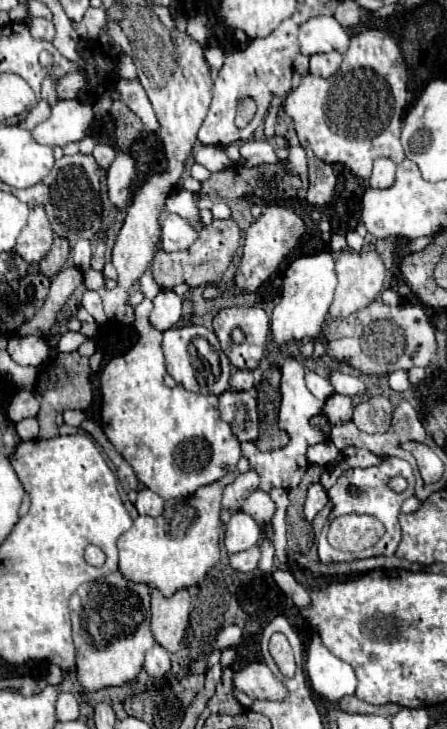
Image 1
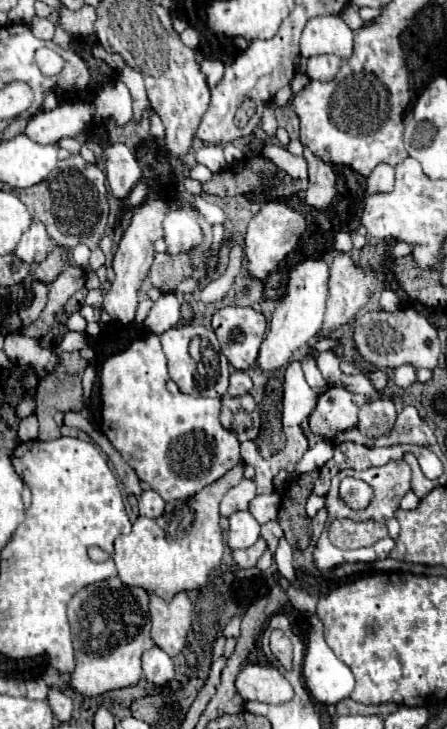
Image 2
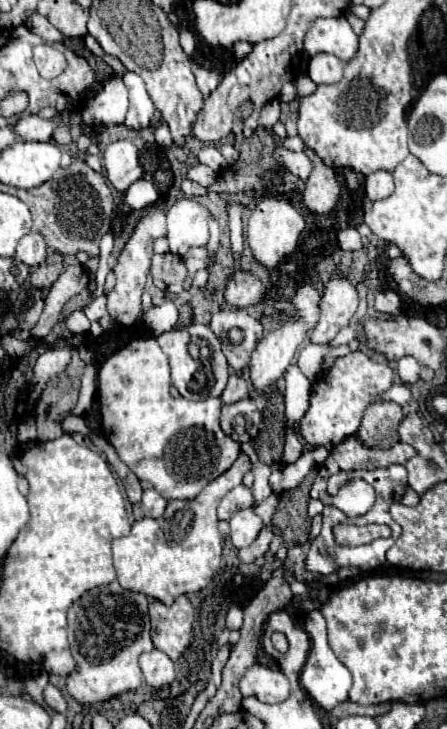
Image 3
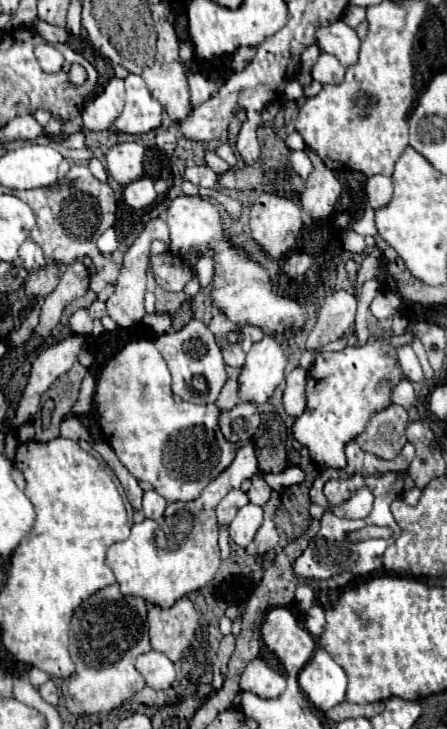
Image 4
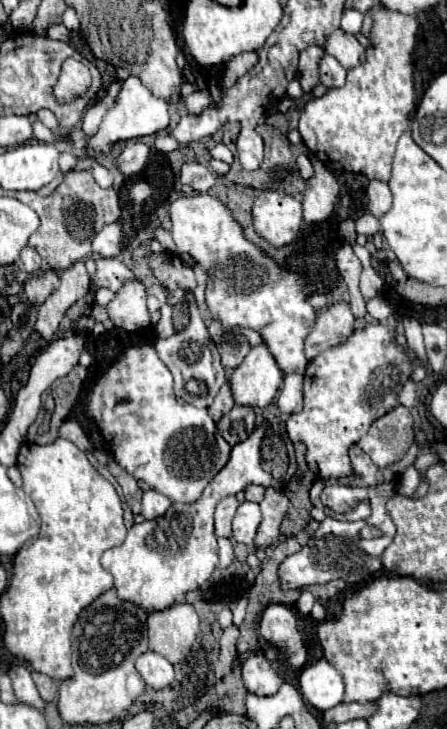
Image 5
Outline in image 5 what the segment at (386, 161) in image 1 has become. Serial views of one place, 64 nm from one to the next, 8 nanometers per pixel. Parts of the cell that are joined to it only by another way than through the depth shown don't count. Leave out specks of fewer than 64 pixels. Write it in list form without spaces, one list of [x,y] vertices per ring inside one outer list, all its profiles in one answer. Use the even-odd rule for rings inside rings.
[[[370,180],[368,184],[368,210],[380,218],[384,212],[388,212],[388,208],[392,206],[392,192],[388,182],[384,180]]]

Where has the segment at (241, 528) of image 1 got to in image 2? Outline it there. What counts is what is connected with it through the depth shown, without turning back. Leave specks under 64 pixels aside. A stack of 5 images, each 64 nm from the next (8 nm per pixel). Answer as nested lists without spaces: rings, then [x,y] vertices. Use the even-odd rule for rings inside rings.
[[[234,512],[230,516],[228,528],[228,546],[230,550],[250,548],[260,538],[260,524],[250,512]]]

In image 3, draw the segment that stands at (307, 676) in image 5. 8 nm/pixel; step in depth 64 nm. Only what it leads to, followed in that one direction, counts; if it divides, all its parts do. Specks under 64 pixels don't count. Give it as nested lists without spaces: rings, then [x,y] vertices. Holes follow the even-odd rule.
[[[312,610],[308,614],[308,622],[306,622],[306,632],[310,636],[312,648],[310,654],[306,658],[306,664],[302,668],[300,674],[300,684],[306,688],[306,692],[310,694],[310,698],[322,706],[324,710],[332,710],[336,704],[344,702],[348,698],[348,692],[352,688],[352,674],[348,672],[348,668],[336,658],[336,654],[330,650],[328,642],[326,642],[326,620],[322,618],[320,610]]]

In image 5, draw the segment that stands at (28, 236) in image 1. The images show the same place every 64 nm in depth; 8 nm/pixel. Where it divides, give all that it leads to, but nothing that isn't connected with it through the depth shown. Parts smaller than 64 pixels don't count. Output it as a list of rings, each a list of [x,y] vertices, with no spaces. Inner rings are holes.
[[[30,246],[22,248],[20,260],[22,260],[22,268],[24,268],[28,274],[36,274],[36,272],[40,272],[40,268],[42,268],[42,258],[40,258],[40,254],[38,254],[34,248],[30,248]]]

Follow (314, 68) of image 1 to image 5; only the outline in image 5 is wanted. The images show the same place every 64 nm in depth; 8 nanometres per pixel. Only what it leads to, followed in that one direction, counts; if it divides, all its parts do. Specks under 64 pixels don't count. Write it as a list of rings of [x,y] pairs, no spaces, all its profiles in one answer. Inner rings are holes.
[[[324,54],[318,66],[318,76],[326,88],[338,88],[338,86],[344,86],[346,70],[340,66],[340,62],[334,56]]]

